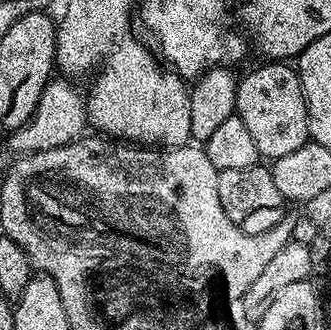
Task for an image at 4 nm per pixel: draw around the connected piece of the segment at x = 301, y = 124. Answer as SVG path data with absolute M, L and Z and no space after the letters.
M266 60L261 64L251 74L238 78L234 109L237 118L244 120L259 155L273 160L296 152L296 148L306 143L310 138L310 117L297 69L282 60Z

